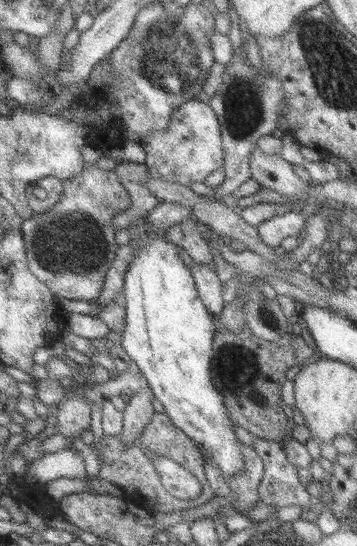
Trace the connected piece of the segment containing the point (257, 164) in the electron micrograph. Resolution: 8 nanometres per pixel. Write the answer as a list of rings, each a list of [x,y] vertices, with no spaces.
[[[256,147],[249,155],[249,176],[260,187],[289,199],[303,199],[308,183],[295,176],[292,166],[277,155],[263,155]]]

